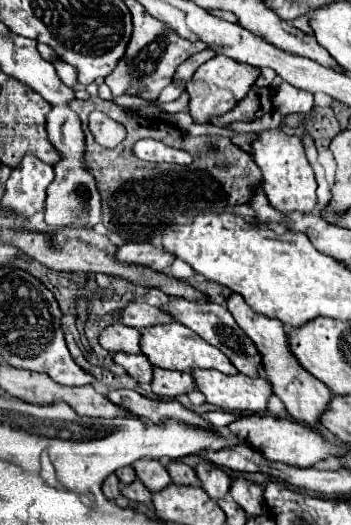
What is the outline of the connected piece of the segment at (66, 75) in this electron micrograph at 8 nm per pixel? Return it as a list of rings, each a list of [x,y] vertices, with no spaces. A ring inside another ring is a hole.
[[[56,60],[54,66],[56,66],[56,72],[58,72],[60,80],[62,80],[66,86],[74,88],[74,86],[78,84],[78,74],[76,74],[76,70],[74,70],[70,64],[66,64],[66,62],[62,62],[62,60]]]

